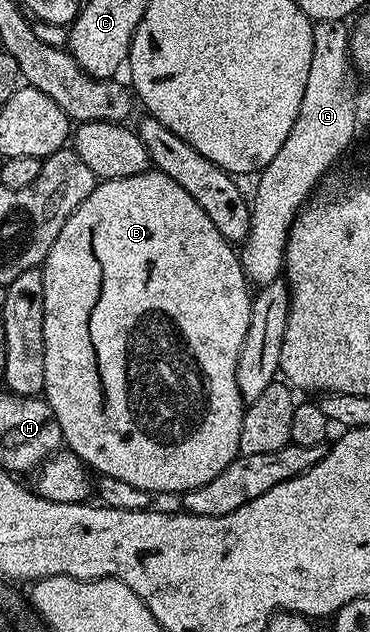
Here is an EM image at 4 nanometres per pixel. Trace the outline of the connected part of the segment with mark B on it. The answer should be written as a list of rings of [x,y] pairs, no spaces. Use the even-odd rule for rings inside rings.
[[[154,169],[142,171],[133,177],[104,179],[95,186],[93,193],[89,193],[89,197],[85,197],[85,201],[81,201],[81,205],[71,214],[69,221],[65,221],[65,225],[61,225],[61,233],[57,233],[57,241],[53,241],[46,259],[41,264],[41,270],[45,285],[45,385],[42,394],[57,417],[57,425],[61,425],[66,450],[72,451],[82,463],[87,464],[92,472],[99,471],[100,476],[108,475],[117,481],[125,481],[125,485],[133,485],[137,489],[145,489],[152,493],[158,493],[158,491],[182,493],[205,485],[205,481],[213,481],[213,477],[217,477],[217,473],[224,471],[239,455],[241,421],[243,420],[245,404],[237,389],[235,370],[237,369],[237,357],[241,353],[241,345],[245,341],[245,333],[249,329],[249,313],[251,312],[253,295],[250,290],[247,292],[249,280],[243,271],[243,265],[236,248],[228,243],[225,236],[217,229],[217,225],[213,225],[213,221],[209,221],[205,209],[201,209],[201,205],[197,205],[197,201],[193,201],[193,197],[189,197],[189,193],[185,193],[185,189],[181,189],[181,185],[177,185],[177,181],[173,181],[173,177]]]

